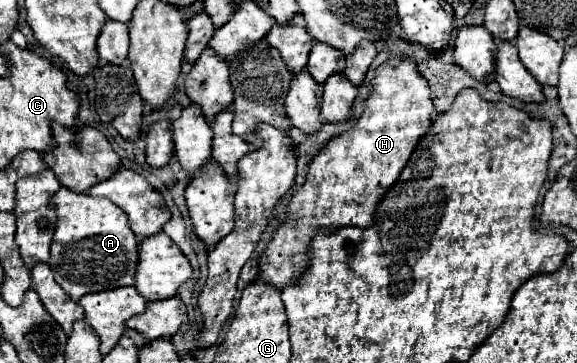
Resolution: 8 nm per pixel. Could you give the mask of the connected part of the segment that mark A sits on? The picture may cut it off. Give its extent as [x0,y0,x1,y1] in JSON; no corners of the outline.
[48,187,140,301]

